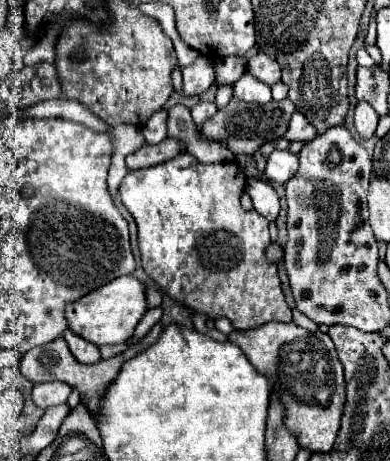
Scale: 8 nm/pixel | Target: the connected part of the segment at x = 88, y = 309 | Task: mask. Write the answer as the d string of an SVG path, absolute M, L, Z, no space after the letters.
M126 275L122 279L114 279L114 283L98 287L98 291L90 291L90 295L84 295L82 299L66 305L66 321L68 329L80 335L82 339L96 343L96 345L108 345L108 343L124 343L132 337L136 323L146 313L146 295L144 285L132 277Z

